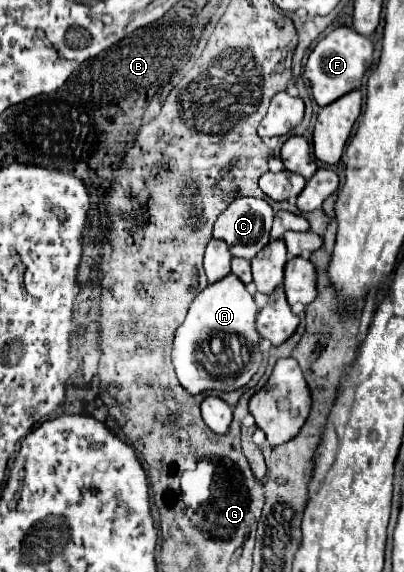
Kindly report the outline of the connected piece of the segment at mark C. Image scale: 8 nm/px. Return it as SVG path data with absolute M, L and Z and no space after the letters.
M239 197L217 217L213 237L223 239L229 245L231 255L243 257L243 259L253 259L255 253L269 243L271 223L273 223L273 209L265 199Z

